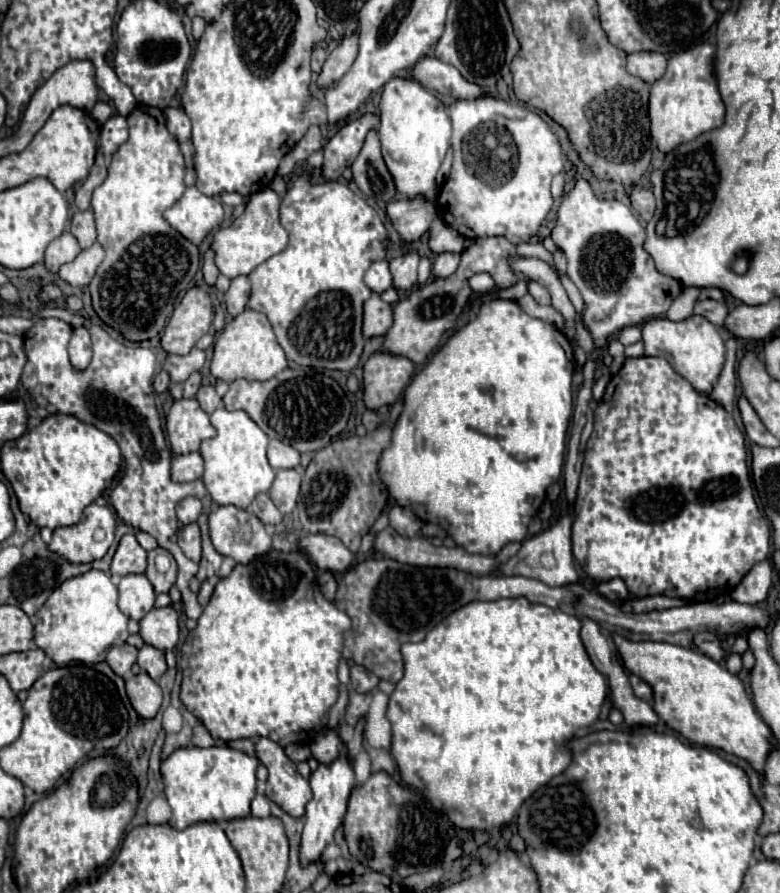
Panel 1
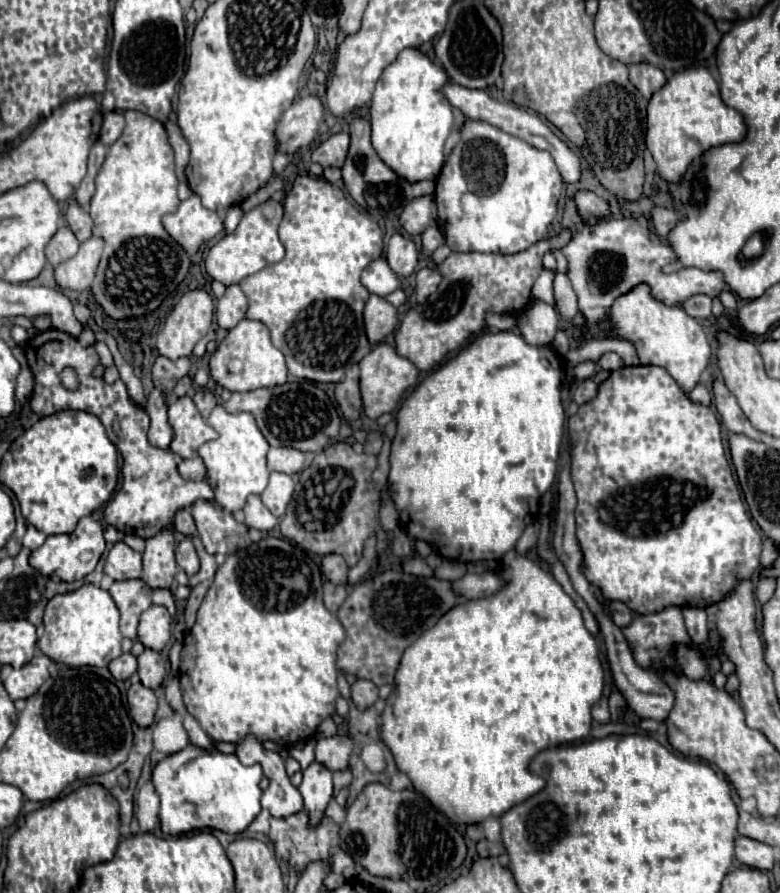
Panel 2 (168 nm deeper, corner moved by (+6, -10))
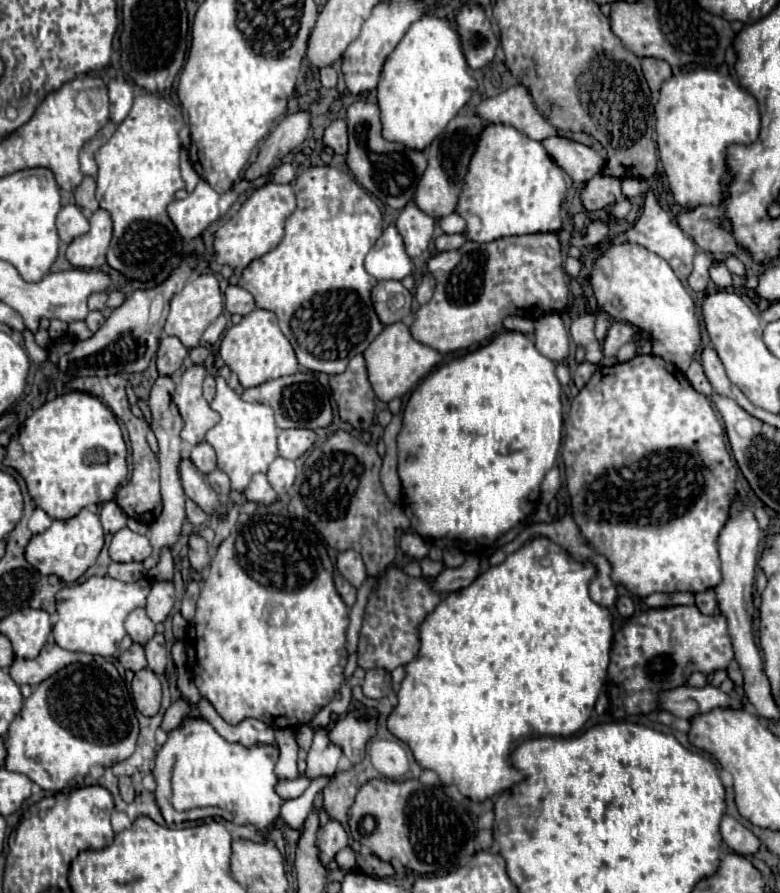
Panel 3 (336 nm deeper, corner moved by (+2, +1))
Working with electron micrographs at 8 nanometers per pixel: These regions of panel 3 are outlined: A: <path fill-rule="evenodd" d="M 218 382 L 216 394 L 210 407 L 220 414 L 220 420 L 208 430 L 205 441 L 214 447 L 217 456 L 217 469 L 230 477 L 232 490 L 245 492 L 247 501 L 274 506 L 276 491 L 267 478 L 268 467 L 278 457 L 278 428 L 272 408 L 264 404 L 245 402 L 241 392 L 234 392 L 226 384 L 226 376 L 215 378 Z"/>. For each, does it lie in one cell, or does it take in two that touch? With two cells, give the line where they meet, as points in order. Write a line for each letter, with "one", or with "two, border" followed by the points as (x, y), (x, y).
A: two, border (266, 473), (254, 473), (244, 491)

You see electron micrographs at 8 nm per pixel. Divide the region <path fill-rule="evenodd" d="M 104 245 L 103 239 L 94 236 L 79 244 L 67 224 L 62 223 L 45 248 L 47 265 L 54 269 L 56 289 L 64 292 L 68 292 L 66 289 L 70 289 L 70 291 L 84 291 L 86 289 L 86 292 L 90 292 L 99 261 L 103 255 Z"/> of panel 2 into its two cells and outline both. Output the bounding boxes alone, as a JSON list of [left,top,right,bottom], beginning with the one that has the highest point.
[[45,223,79,268],[53,237,103,292]]

